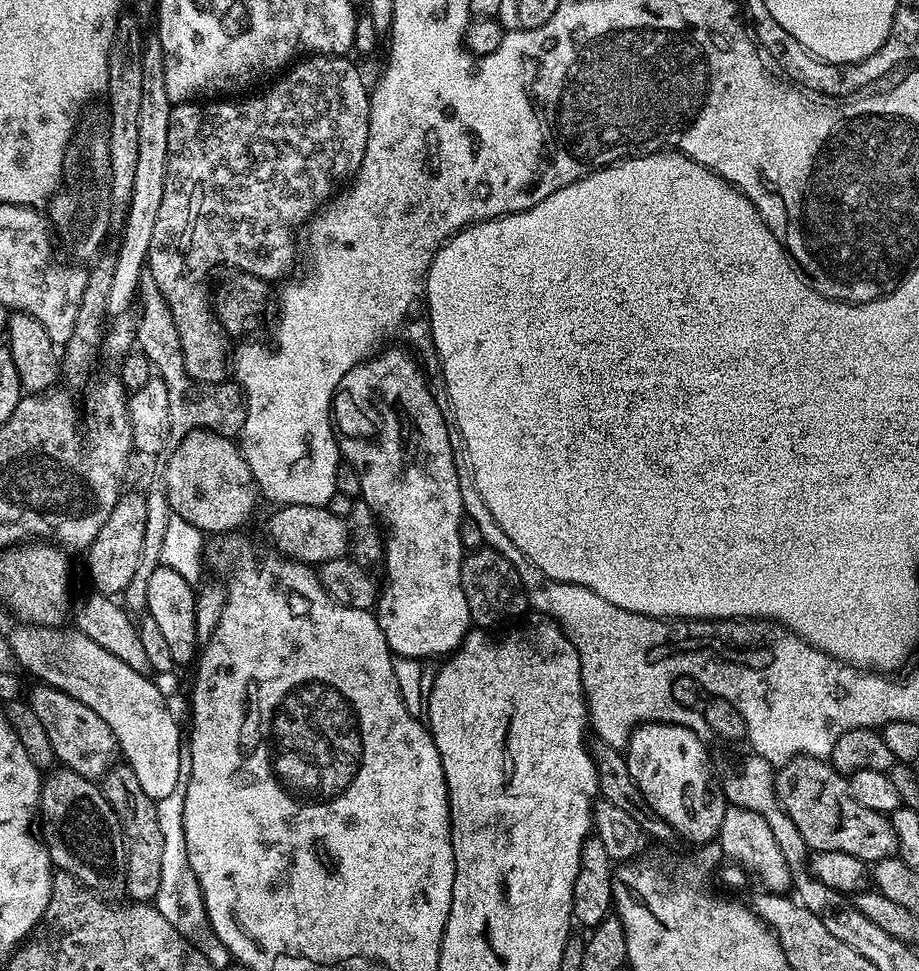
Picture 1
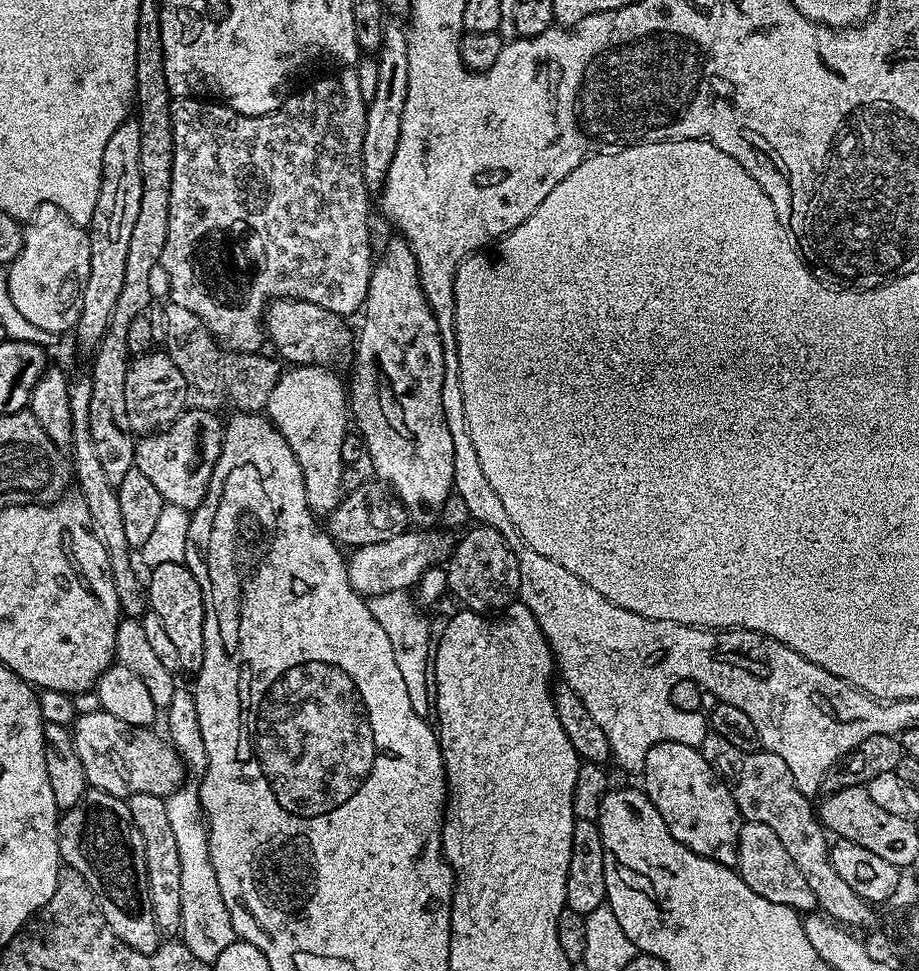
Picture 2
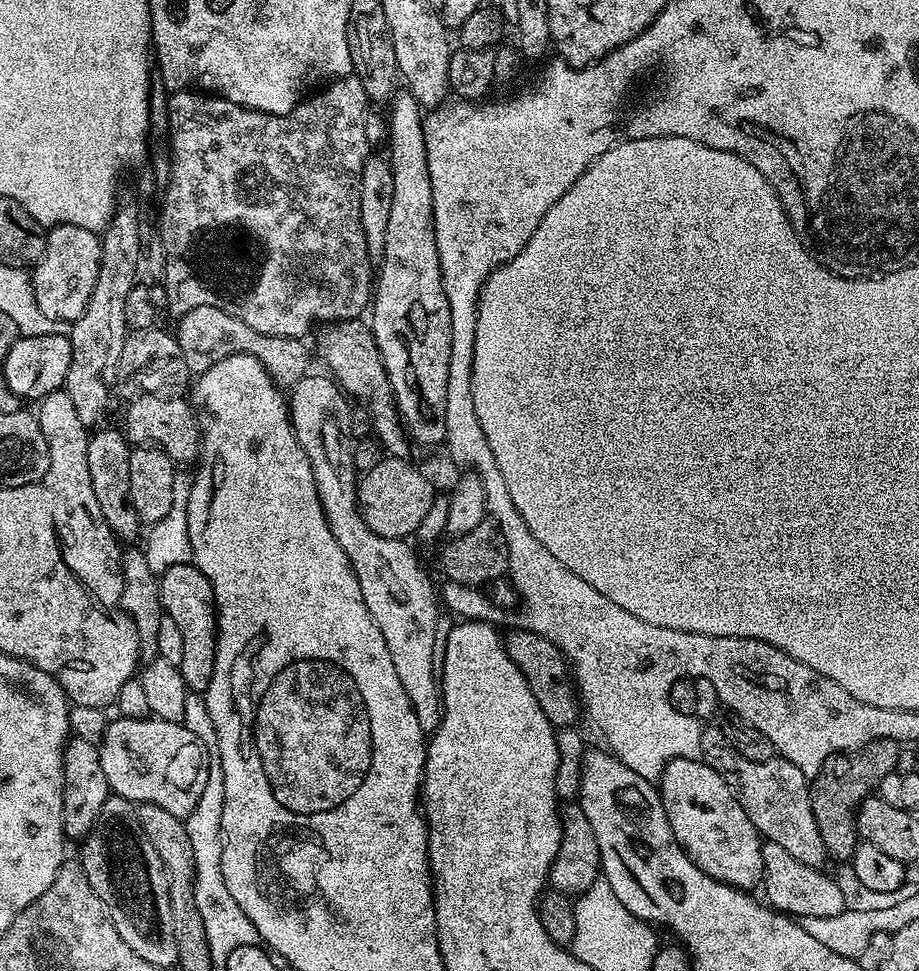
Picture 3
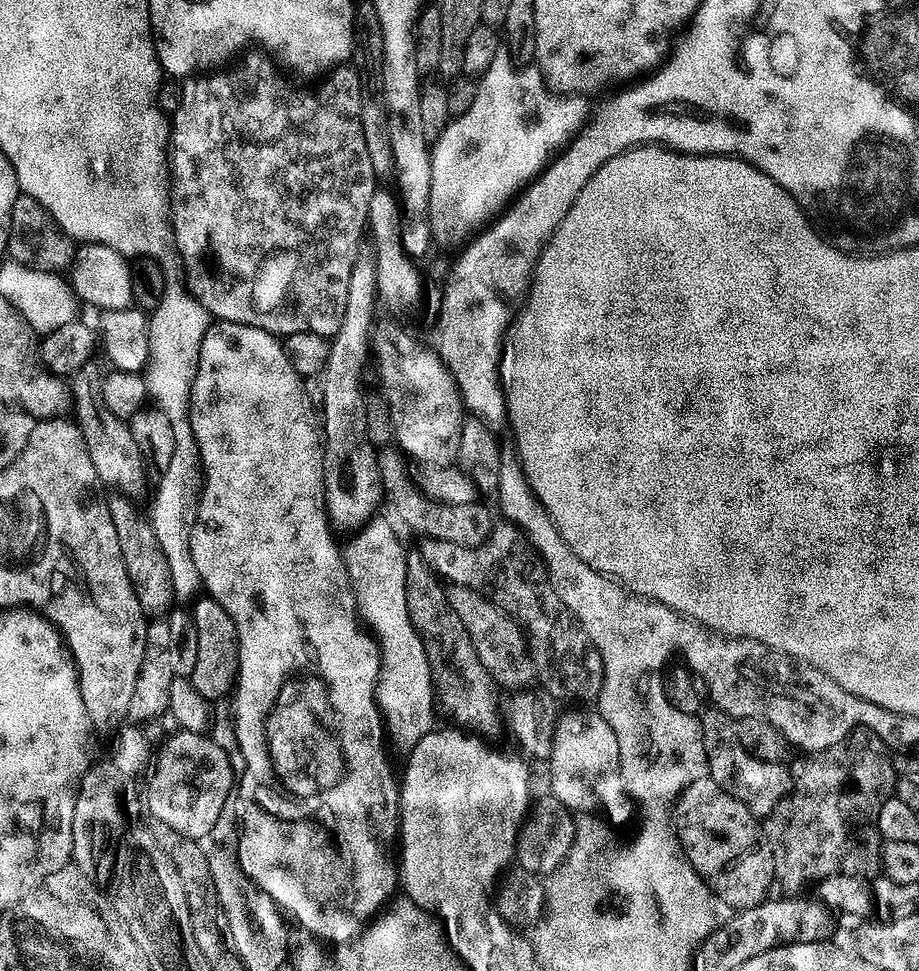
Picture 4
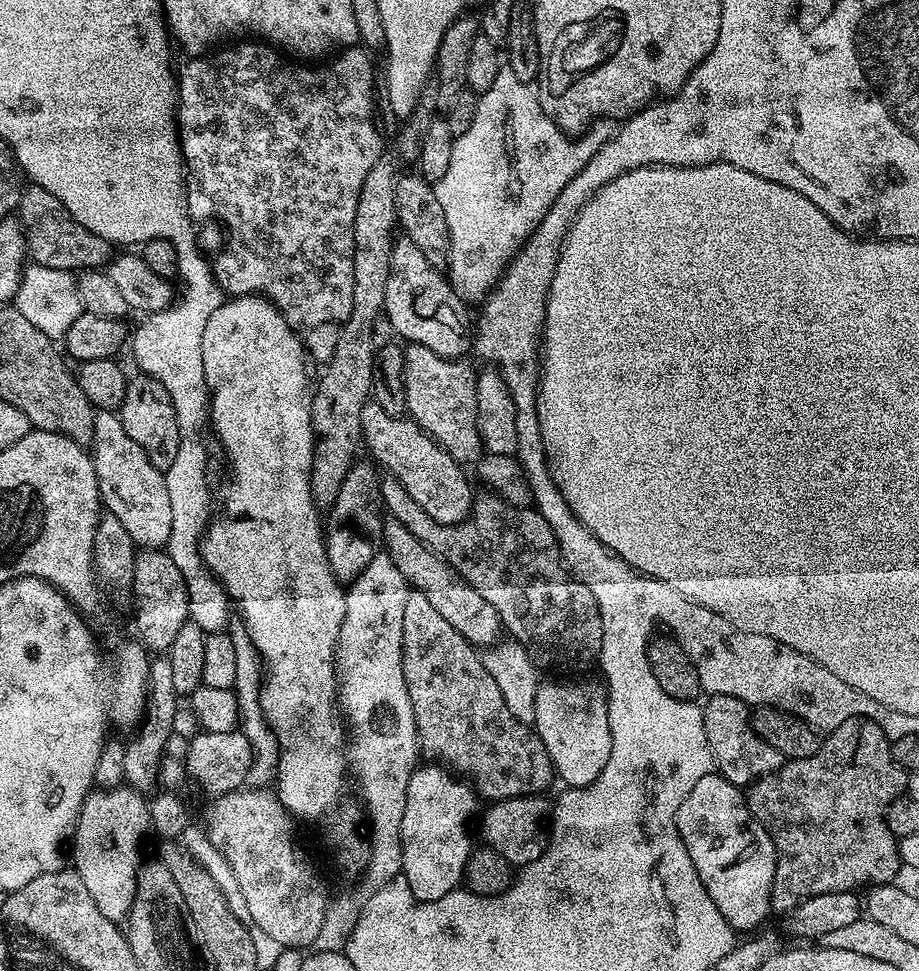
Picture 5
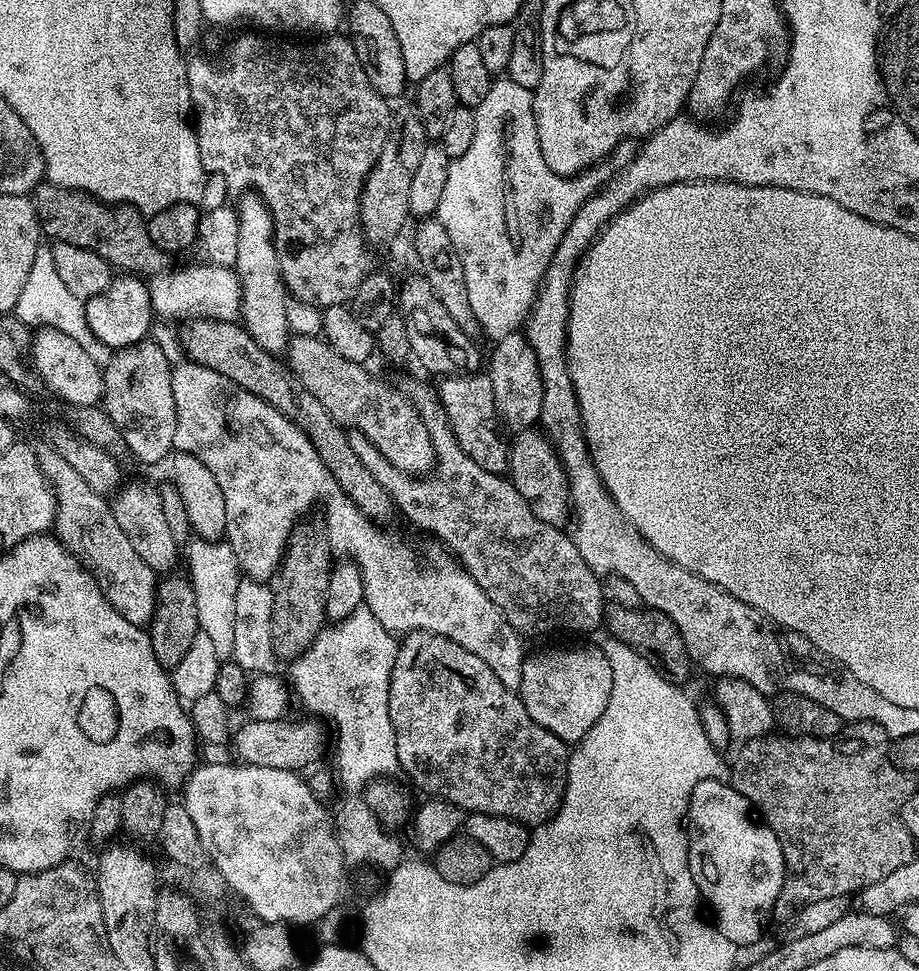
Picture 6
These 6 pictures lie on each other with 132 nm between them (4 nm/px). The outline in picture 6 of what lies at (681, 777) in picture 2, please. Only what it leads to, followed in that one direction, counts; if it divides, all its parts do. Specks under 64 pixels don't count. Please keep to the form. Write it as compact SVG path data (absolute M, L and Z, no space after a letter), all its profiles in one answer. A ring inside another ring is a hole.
M722 780L698 782L688 799L690 874L694 874L703 903L707 907L709 904L716 915L716 927L737 946L759 942L784 881L784 855L778 838L763 822L752 821L751 816L754 812L748 800Z

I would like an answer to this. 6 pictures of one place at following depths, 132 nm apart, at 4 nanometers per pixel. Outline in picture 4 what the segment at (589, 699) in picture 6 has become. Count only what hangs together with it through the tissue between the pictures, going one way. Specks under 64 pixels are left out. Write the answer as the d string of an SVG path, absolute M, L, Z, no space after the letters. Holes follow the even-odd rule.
M596 710L565 712L568 713L557 722L552 732L552 754L546 761L548 772L552 775L551 795L573 810L592 808L597 804L604 808L609 816L607 819L613 825L626 823L632 816L634 800L622 775L618 738L614 738L610 722Z

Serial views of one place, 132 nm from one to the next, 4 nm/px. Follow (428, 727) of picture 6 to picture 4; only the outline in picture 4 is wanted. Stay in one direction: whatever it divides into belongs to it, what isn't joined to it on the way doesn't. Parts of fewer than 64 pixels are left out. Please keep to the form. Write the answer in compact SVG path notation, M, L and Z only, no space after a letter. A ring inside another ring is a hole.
M418 550L409 551L406 558L406 606L427 648L432 682L443 711L445 708L460 726L486 723L496 712L494 681L486 666L482 666L482 658L478 658L478 650L474 650L474 642L470 642L462 618L454 614L445 581Z

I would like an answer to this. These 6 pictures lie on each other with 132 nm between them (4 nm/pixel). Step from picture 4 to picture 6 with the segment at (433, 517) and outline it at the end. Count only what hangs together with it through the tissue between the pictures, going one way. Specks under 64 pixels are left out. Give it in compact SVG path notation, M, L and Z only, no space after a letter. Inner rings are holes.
M293 335L286 349L287 356L287 367L292 369L298 382L326 406L326 414L330 414L341 428L366 434L398 470L423 477L435 469L436 451L434 442L430 442L430 430L426 430L415 404L407 395L403 396L398 389L367 372L369 369L365 365L342 358L342 354L320 336Z

